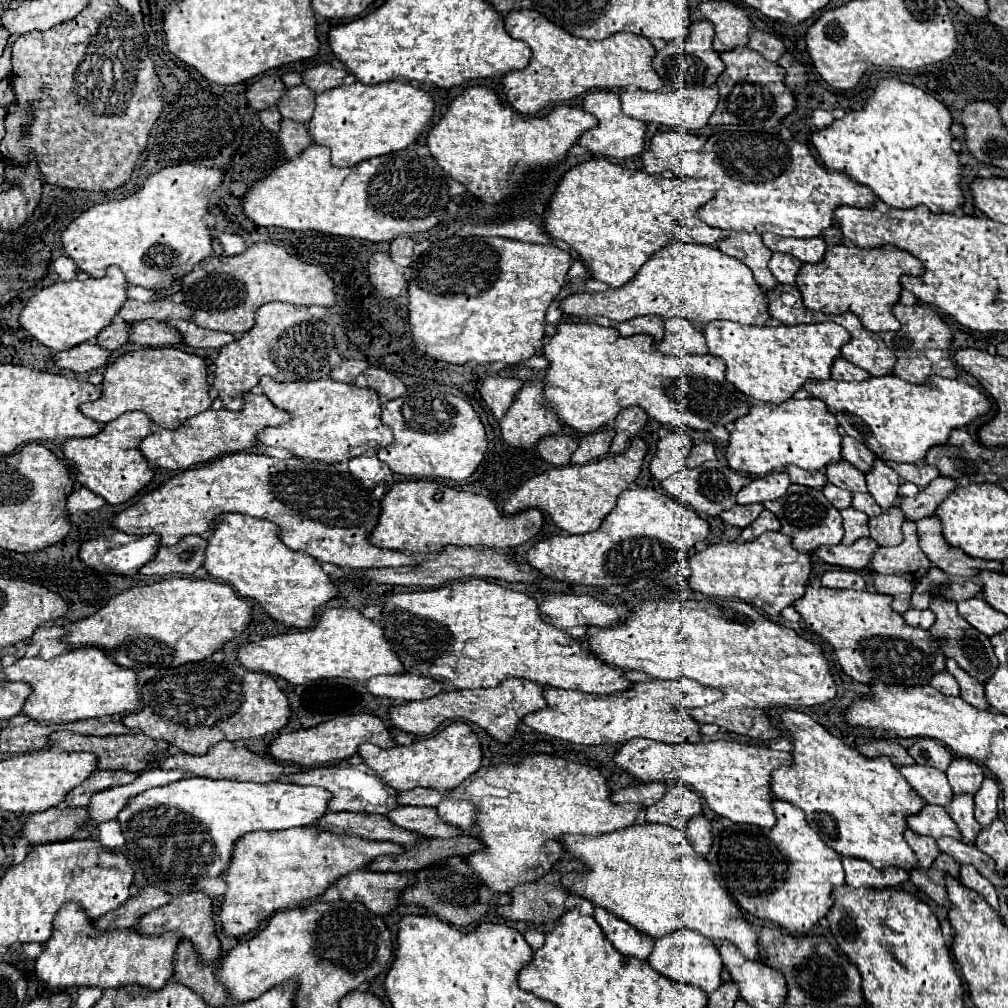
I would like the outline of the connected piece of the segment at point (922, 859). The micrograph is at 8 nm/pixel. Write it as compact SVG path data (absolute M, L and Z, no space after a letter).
M904 830L904 840L908 842L908 846L914 850L916 854L916 860L918 860L918 868L928 868L934 858L940 854L934 838L928 838L928 836L922 836L922 834L916 834L912 830Z

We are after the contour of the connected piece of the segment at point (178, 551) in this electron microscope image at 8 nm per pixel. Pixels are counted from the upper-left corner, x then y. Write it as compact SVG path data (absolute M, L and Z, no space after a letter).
M184 536L182 542L174 546L160 546L156 556L140 568L140 574L144 576L168 576L168 574L192 576L202 566L204 548L206 548L206 538Z

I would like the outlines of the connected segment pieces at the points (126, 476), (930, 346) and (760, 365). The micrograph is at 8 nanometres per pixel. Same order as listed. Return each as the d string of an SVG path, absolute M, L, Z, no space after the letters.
M126 412L120 418L106 422L94 436L64 440L62 454L74 468L76 482L102 496L108 504L122 504L152 480L152 470L138 452L140 440L150 432L150 418L144 412Z
M894 304L892 314L900 322L900 330L884 334L884 344L896 354L896 364L892 368L892 374L914 384L922 384L930 374L938 374L942 378L956 378L958 368L950 356L952 332L942 322L942 318L932 308L922 304L916 306Z
M712 320L702 328L708 352L726 364L726 380L740 392L762 402L780 404L788 400L806 380L828 380L830 366L840 354L840 346L850 340L836 322L796 324L796 326L744 326L730 320Z

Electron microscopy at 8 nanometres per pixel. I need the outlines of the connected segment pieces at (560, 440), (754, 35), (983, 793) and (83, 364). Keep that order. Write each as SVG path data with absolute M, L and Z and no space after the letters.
M554 436L554 438L542 438L542 442L538 442L536 448L546 462L554 466L566 466L570 464L574 450L578 448L578 442L570 436Z
M752 30L748 34L748 44L746 46L760 52L766 60L772 60L772 62L776 62L786 52L784 44L778 38L770 36L770 34L762 32L762 30Z
M986 778L982 782L982 788L974 794L974 816L982 828L988 828L992 820L998 816L998 796L1000 788L992 778Z
M82 342L74 348L52 354L52 360L60 368L84 374L84 372L90 372L90 370L104 366L108 362L108 356L110 356L108 350L102 350L92 342Z

